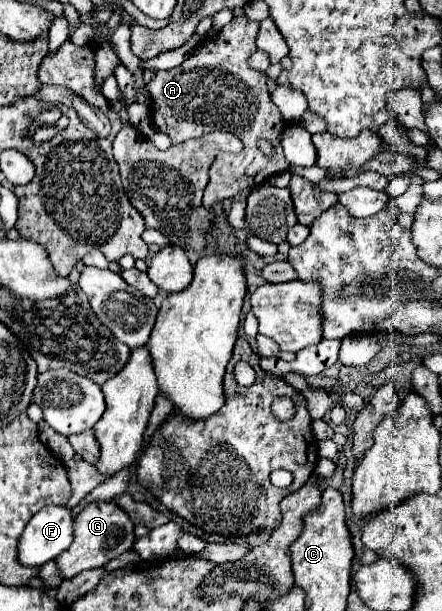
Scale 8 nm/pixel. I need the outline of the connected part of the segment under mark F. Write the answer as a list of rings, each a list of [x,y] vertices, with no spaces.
[[[44,506],[20,536],[18,560],[24,566],[42,566],[54,560],[72,544],[72,526],[74,516],[68,506]]]

